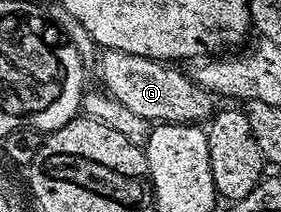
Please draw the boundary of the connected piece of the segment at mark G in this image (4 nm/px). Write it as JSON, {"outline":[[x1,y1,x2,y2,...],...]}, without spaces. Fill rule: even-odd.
{"outline":[[104,50,98,58,99,66,103,89,118,100,118,104,126,104,130,112,147,118,149,123,200,124,211,119,214,113,213,95,203,90,187,73,176,70,180,68,175,65,121,50]]}

